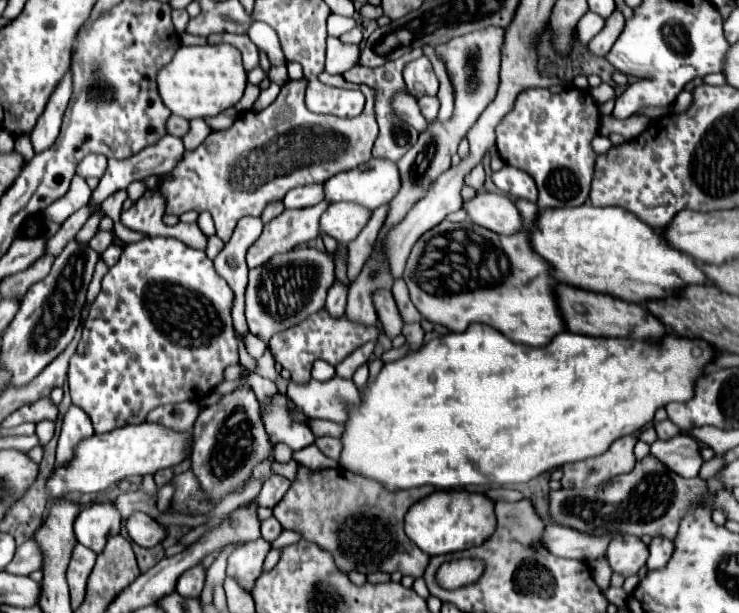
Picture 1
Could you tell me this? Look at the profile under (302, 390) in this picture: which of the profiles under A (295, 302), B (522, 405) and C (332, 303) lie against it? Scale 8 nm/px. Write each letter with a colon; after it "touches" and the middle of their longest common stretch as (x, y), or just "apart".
A: apart
B: touches (350, 402)
C: apart

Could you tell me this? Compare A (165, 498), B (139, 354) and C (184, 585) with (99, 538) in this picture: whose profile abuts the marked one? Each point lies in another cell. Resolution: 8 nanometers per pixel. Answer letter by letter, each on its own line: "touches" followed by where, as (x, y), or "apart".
A: apart
B: apart
C: apart

